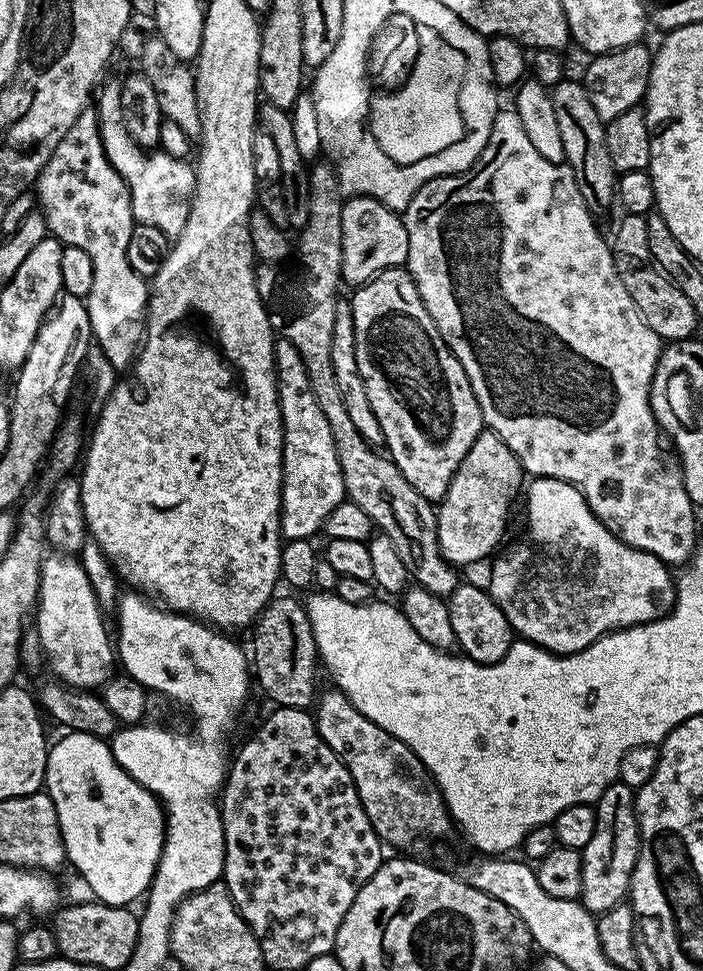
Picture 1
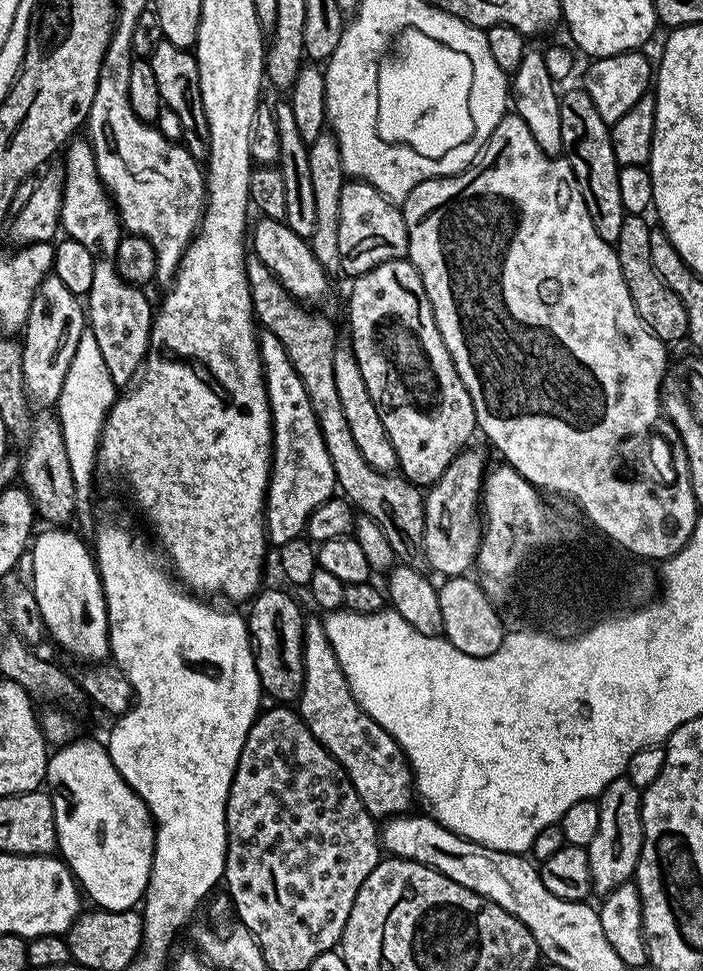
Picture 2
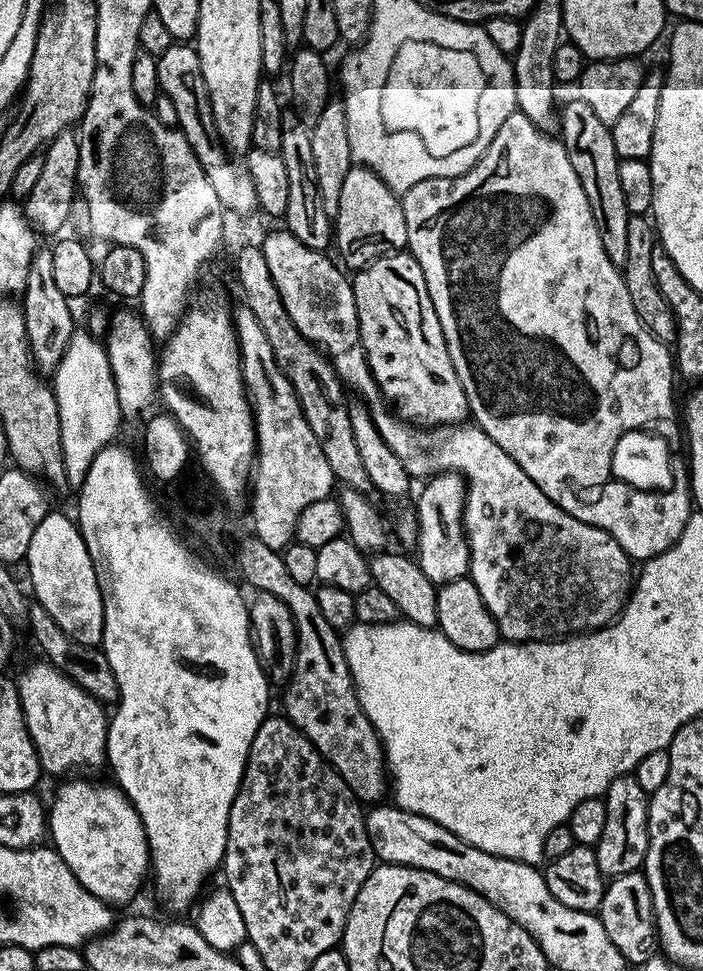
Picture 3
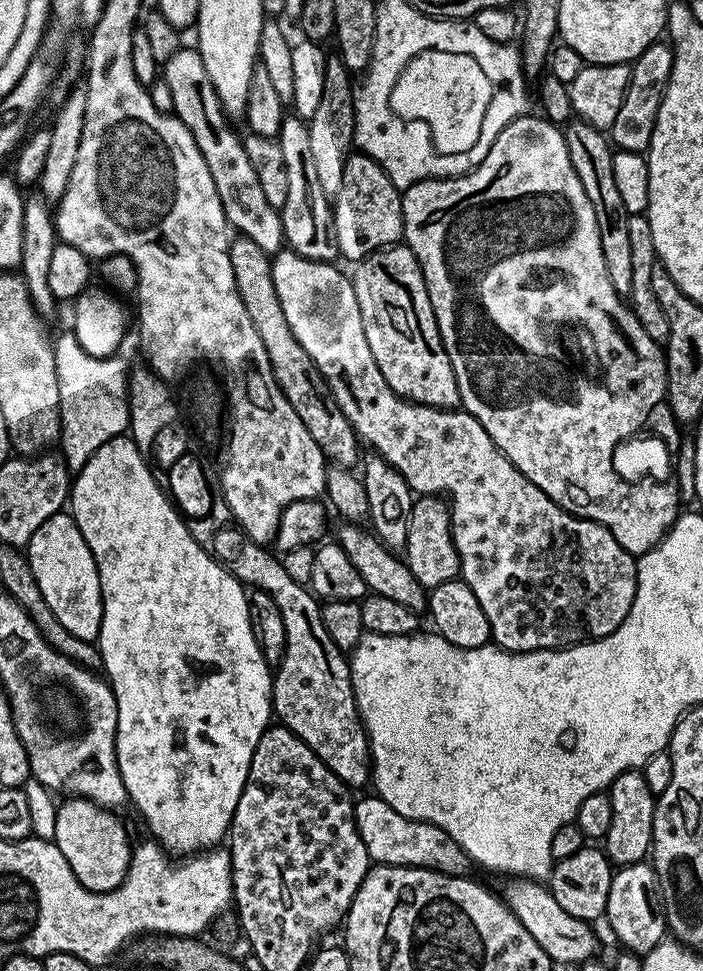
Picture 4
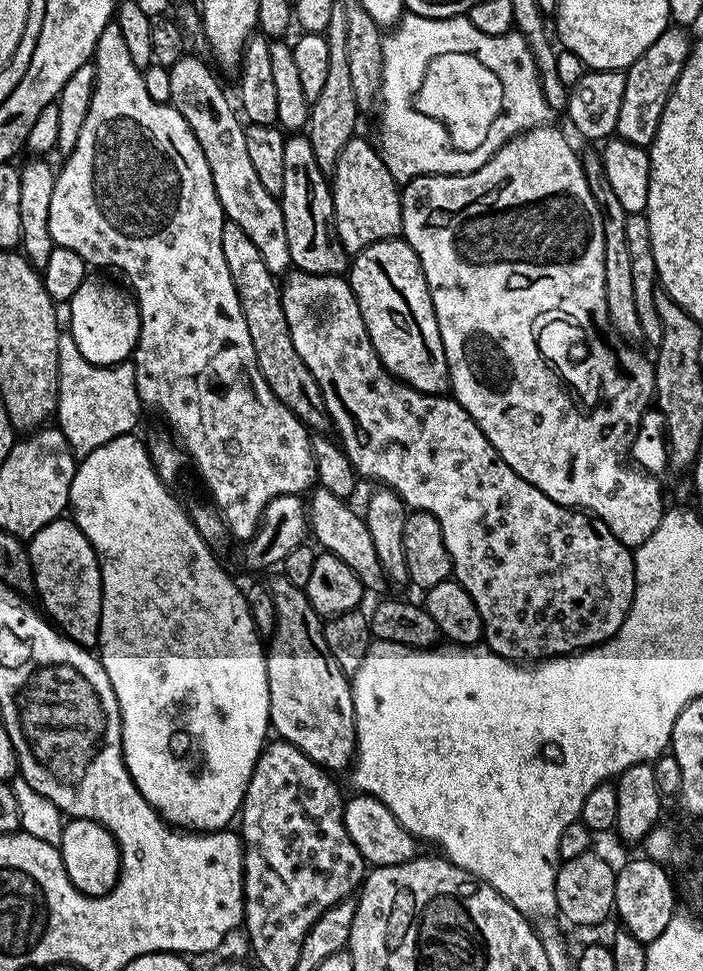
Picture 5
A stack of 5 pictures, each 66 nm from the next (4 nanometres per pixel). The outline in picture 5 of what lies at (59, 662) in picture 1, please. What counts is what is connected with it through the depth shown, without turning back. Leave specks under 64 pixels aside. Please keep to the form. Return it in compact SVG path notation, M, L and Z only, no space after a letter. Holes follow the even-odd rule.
M71 518L52 520L42 526L38 534L31 536L28 553L32 573L36 575L36 592L44 603L43 611L75 644L95 649L100 642L100 611L104 592L100 589L100 563L86 534L82 534Z

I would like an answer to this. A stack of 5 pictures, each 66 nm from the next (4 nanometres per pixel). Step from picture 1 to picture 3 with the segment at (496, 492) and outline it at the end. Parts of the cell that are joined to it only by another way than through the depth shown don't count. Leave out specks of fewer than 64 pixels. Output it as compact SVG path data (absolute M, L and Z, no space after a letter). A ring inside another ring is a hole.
M442 472L431 477L420 492L414 511L418 536L414 559L422 574L434 585L462 580L468 576L468 540L464 536L464 499L468 493L464 477L456 472Z

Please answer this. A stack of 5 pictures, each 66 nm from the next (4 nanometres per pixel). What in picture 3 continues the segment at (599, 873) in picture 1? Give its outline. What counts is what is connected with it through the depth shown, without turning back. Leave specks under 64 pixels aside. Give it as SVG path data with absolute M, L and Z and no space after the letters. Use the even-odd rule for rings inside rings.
M635 775L619 776L610 782L603 794L606 806L606 826L602 838L594 845L598 858L598 870L606 878L630 874L643 869L648 849L648 797L649 793L638 786Z

